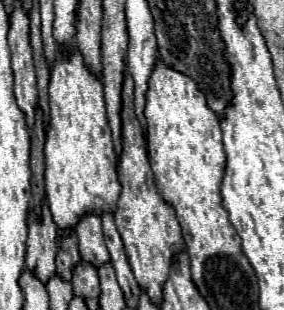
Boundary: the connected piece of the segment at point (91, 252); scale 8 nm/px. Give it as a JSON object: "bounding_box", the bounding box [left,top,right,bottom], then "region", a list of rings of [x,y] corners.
{"bounding_box":[76,213,110,267],"region":[[[96,213],[80,217],[80,221],[76,223],[76,235],[80,241],[80,255],[84,261],[92,263],[94,267],[100,267],[102,263],[110,261],[102,235],[102,223]]]}

